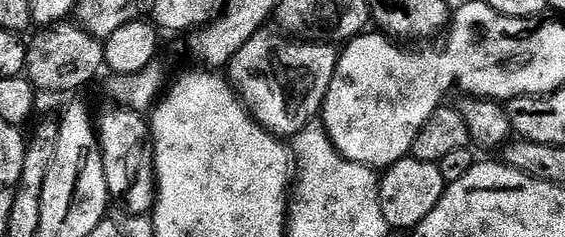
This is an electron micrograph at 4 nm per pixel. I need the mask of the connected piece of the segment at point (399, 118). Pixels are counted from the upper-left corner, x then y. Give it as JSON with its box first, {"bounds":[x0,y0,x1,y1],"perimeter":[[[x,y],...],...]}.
{"bounds":[323,33,442,169],"perimeter":[[[362,33],[344,44],[345,52],[340,52],[337,70],[325,94],[323,126],[343,157],[374,169],[388,169],[412,152],[419,129],[437,111],[442,99],[436,85],[421,72],[420,65],[412,63],[394,40],[381,33],[369,34]]]}

